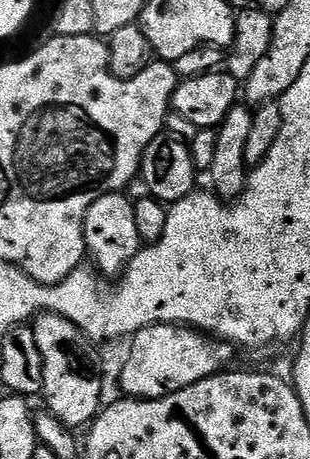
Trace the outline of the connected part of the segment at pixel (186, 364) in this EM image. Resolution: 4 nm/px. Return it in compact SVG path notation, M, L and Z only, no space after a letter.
M149 325L129 338L130 350L122 361L118 381L127 398L158 401L200 379L223 372L230 361L231 346L185 325Z

